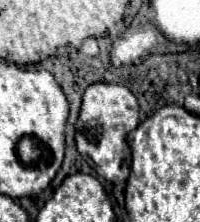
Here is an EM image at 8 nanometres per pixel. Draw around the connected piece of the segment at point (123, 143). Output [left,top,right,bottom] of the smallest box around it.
[77,84,139,184]

